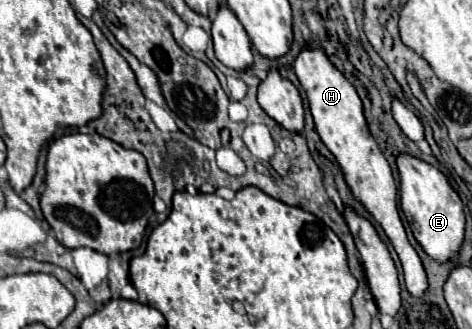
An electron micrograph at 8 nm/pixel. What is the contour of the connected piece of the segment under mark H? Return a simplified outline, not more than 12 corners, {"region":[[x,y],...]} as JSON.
{"region":[[318,44],[294,60],[316,132],[400,258],[428,288],[390,164],[356,88]]}

